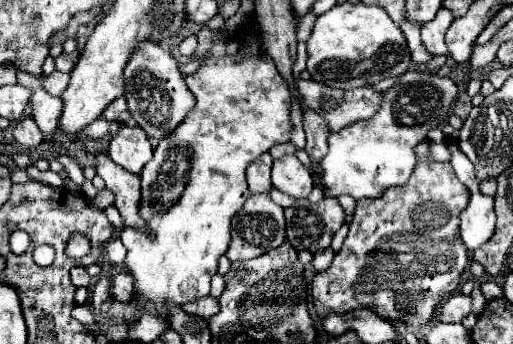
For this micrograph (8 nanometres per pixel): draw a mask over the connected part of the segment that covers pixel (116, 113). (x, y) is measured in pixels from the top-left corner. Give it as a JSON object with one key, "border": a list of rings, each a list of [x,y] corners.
{"border":[[[119,97],[117,101],[113,101],[113,105],[109,105],[109,109],[105,109],[103,117],[107,121],[117,121],[117,123],[125,123],[131,119],[131,113],[127,111],[127,103],[125,97]]]}

